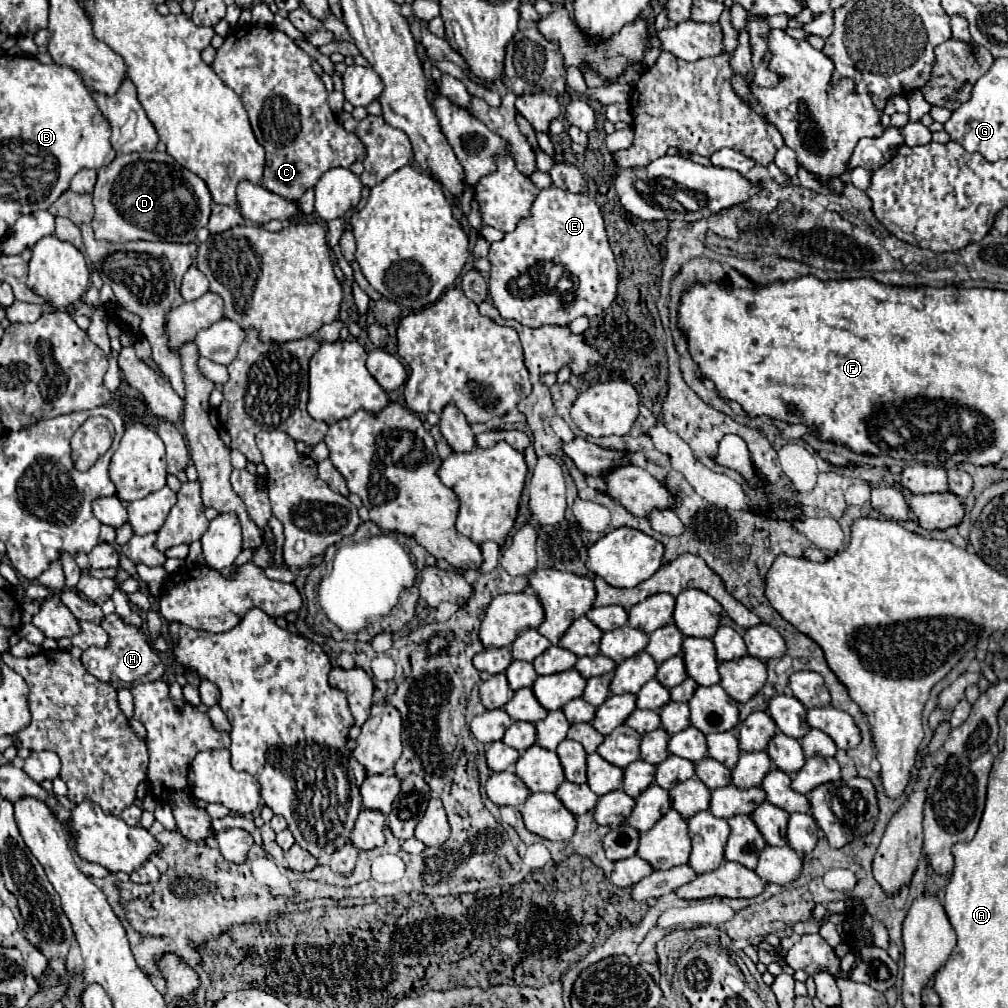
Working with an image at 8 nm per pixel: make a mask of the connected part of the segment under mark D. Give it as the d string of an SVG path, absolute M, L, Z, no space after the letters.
M126 153L98 169L98 181L94 187L94 219L92 229L96 239L108 243L126 241L170 241L190 243L196 241L196 233L206 227L210 217L212 197L206 183L180 167L168 153Z

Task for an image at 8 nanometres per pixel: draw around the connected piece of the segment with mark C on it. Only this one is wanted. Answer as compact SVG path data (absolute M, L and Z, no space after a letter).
M246 25L232 31L230 35L226 35L224 45L216 51L216 59L210 67L228 87L232 87L240 95L248 111L252 131L266 151L266 169L262 181L264 189L284 199L298 201L304 191L314 187L322 173L326 173L328 169L350 167L354 161L364 159L364 145L360 143L360 139L354 133L344 131L344 127L328 107L328 91L322 79L312 69L312 57L304 49L300 49L294 39L290 39L276 27Z

